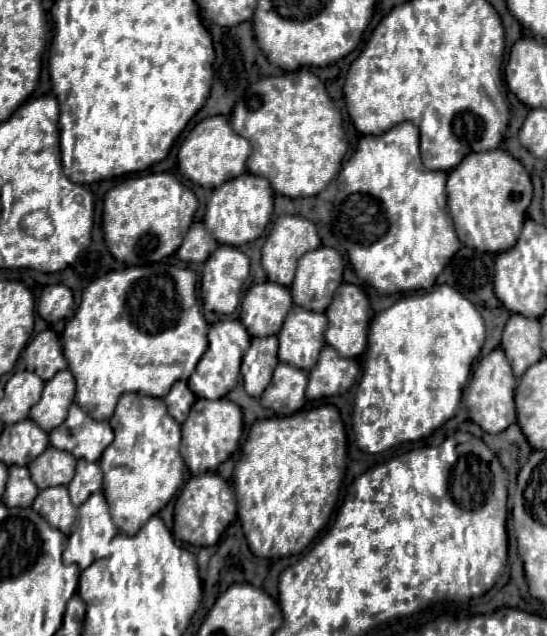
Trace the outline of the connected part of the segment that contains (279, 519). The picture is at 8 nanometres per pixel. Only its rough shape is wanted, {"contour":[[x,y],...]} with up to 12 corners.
{"contour":[[335,405],[251,425],[235,463],[257,557],[301,553],[345,473]]}

